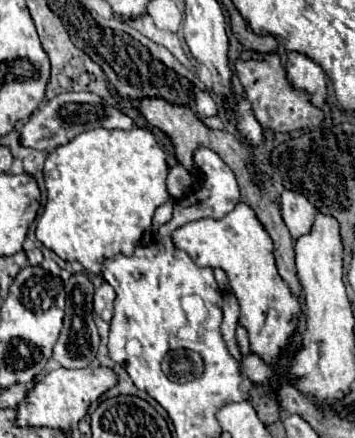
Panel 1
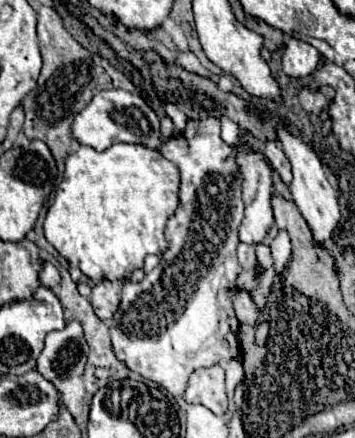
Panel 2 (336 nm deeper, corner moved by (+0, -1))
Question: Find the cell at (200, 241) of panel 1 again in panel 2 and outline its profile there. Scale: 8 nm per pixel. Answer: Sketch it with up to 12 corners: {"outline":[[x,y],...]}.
{"outline":[[236,147],[246,217],[240,241],[262,243],[272,215],[272,169]]}

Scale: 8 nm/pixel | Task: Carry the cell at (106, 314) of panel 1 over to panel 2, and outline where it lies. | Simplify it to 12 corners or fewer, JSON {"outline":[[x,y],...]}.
{"outline":[[110,281],[92,287],[90,303],[100,319],[112,319],[120,287]]}

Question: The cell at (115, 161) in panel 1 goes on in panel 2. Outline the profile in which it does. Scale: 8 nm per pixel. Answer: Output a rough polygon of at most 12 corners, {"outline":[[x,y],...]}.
{"outline":[[80,145],[44,221],[94,283],[162,255],[180,171]]}

